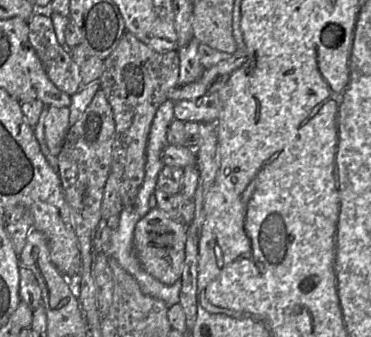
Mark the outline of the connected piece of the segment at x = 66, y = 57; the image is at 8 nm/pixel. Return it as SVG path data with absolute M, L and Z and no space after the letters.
M34 14L28 21L29 41L50 81L69 96L82 87L79 67L71 52L58 43L50 17Z

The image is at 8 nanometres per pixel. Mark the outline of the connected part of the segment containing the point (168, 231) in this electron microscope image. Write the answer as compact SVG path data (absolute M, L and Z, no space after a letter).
M152 208L135 225L133 235L134 252L143 269L165 285L172 285L181 278L187 239L186 226Z

